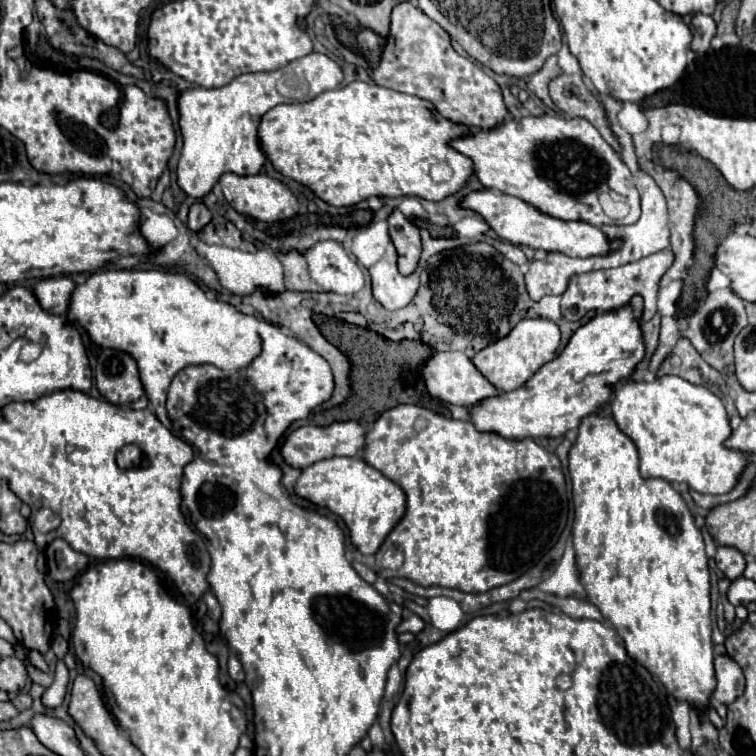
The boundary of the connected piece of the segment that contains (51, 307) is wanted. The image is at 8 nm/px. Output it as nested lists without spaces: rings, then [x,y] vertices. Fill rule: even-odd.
[[[55,276],[40,280],[34,286],[34,292],[36,292],[36,298],[40,300],[40,306],[46,312],[62,316],[70,308],[70,296],[72,296],[74,288],[76,288],[76,282],[70,277]]]

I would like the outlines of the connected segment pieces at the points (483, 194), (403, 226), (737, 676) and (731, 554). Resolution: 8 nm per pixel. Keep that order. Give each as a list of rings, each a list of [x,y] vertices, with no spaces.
[[[494,190],[472,192],[462,200],[462,206],[484,216],[484,220],[488,220],[490,228],[500,238],[504,238],[512,244],[520,244],[520,246],[528,246],[528,248],[542,248],[548,252],[560,252],[566,256],[580,256],[580,258],[606,256],[608,252],[618,250],[622,246],[620,238],[610,240],[598,226],[592,226],[588,222],[568,222],[568,220],[548,216],[516,196],[494,194]]]
[[[394,210],[390,214],[388,224],[390,224],[392,242],[398,250],[398,270],[400,270],[400,274],[408,276],[416,270],[418,260],[420,260],[420,252],[422,252],[420,230],[416,224],[406,220],[400,210]]]
[[[716,656],[714,658],[714,668],[716,668],[716,690],[712,698],[722,704],[730,704],[744,692],[744,674],[742,668],[730,658],[730,656]]]
[[[718,546],[714,560],[716,560],[716,566],[722,570],[722,574],[728,576],[730,580],[742,576],[744,566],[746,566],[742,552],[732,546]]]

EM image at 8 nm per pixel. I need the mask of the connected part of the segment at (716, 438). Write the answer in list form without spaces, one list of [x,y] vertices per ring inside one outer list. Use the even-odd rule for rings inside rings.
[[[662,376],[652,384],[624,382],[614,388],[610,406],[618,428],[638,448],[640,474],[644,478],[686,482],[702,494],[728,494],[750,464],[746,452],[724,446],[732,428],[722,400],[708,388],[696,386],[680,376]]]

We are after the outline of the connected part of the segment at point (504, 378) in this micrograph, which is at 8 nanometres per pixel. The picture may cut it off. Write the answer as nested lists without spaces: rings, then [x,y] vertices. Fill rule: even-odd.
[[[526,318],[526,320],[520,320],[520,324],[516,324],[516,328],[512,328],[508,336],[480,350],[472,358],[472,362],[500,392],[510,392],[520,388],[546,362],[550,362],[556,356],[558,346],[560,346],[560,328],[556,322],[546,318]]]

